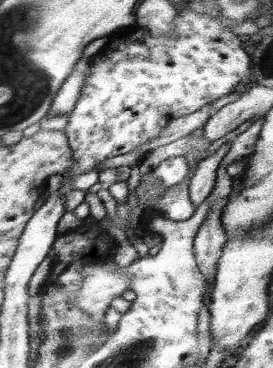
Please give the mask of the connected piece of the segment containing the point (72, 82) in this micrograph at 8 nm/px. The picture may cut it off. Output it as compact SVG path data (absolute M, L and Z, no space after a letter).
M85 62L77 63L72 73L66 77L58 93L52 100L52 105L50 106L50 110L48 110L50 117L54 117L54 115L66 115L66 113L69 114L74 109L80 97L80 90L84 86L86 68L87 65Z

